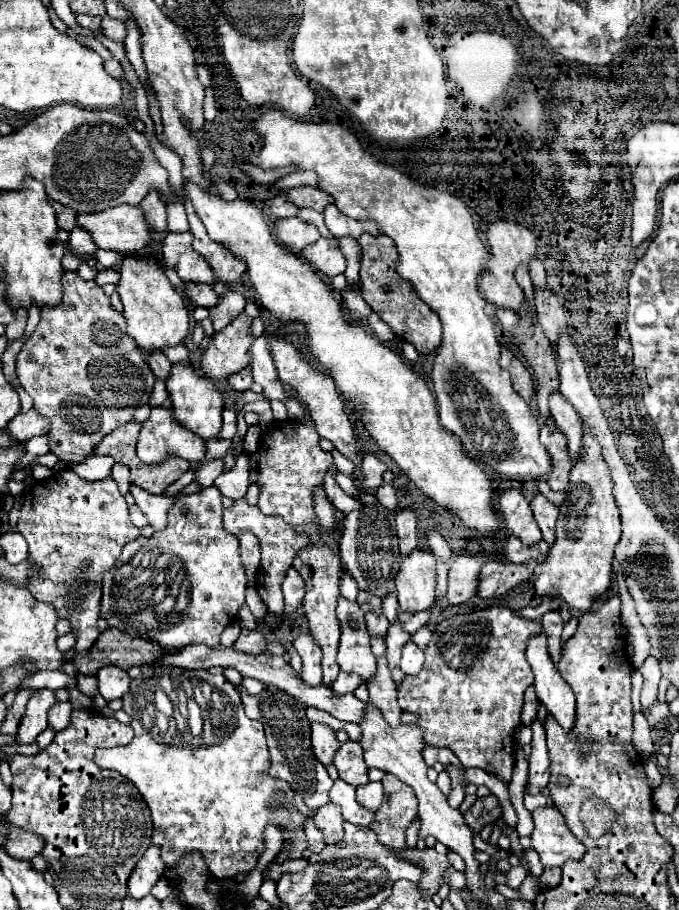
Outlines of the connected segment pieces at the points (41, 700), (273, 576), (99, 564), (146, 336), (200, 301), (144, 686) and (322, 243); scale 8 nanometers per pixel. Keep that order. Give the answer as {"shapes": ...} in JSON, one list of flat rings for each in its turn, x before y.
{"shapes":[[[46,688,36,690,36,694,30,698,30,702,26,706,26,714,20,722,14,746,24,746,24,744,36,742,36,736,48,728,46,716,48,716,50,706,54,706,54,704,56,704,56,698,54,698,52,690,46,690]],[[236,500,232,508,224,510,224,528,230,534,238,534,242,530,250,530,256,534,256,538,260,540,260,548,262,548,262,562,258,568,258,576,256,576,256,590,260,594,260,598,264,600,264,604,268,606,268,612,274,618,280,618,284,614,284,594,282,594,282,580,288,572,288,568,292,566,292,560,296,556,296,552,300,548,304,548,308,544,308,536,304,532,298,532,294,526,288,526,282,518,276,516,266,516,260,512,258,506,248,506,248,502]],[[66,468,46,480,32,482,24,490,22,498,24,502,20,508,18,532,24,536,24,540,30,546,28,562,38,568,28,576,28,590,40,602,48,602,56,610,58,620,70,622,72,632,76,634,76,650,86,652,88,648,92,648,92,644,100,634,100,630,96,628,96,620,100,616,102,576,116,564,124,544,140,536,140,530,130,522,128,504,124,496,118,492,118,486,112,478,88,482,78,474,74,474,70,468]],[[126,258,120,270,120,282,116,286,120,300,124,304,124,318,128,324,128,336,136,340,136,346,144,352,144,356,154,350,164,350,166,346,184,344,190,334,188,310,182,294,168,282,162,268,150,260]],[[200,282,184,284,184,292,186,292,188,300,190,300,194,306,212,308,212,306,218,302,218,294,214,294,208,284,200,284]],[[206,672,206,682,214,684,214,692,202,710,202,732,192,732,188,716,180,714,178,704,172,704,162,688,154,690,148,680,154,678,140,676,134,680,132,690,122,696,122,710,132,718,132,742,128,746,98,748,94,762,100,768,120,772,140,790,152,812,154,828,162,828,166,834,164,864,174,866,180,856,198,850,218,879,250,872,264,850,264,826,268,822,288,828,284,840,292,842,290,858,302,858,306,850,304,816,292,806,292,788,268,776,270,756,264,726,244,714,238,688,222,674,212,676]],[[320,238,314,244,306,246,302,250,302,258,306,262,310,262,314,266,314,270,318,270,326,278,332,278,332,276,342,274,346,270,344,256,338,250,338,242,330,240,330,238,328,240]]]}

